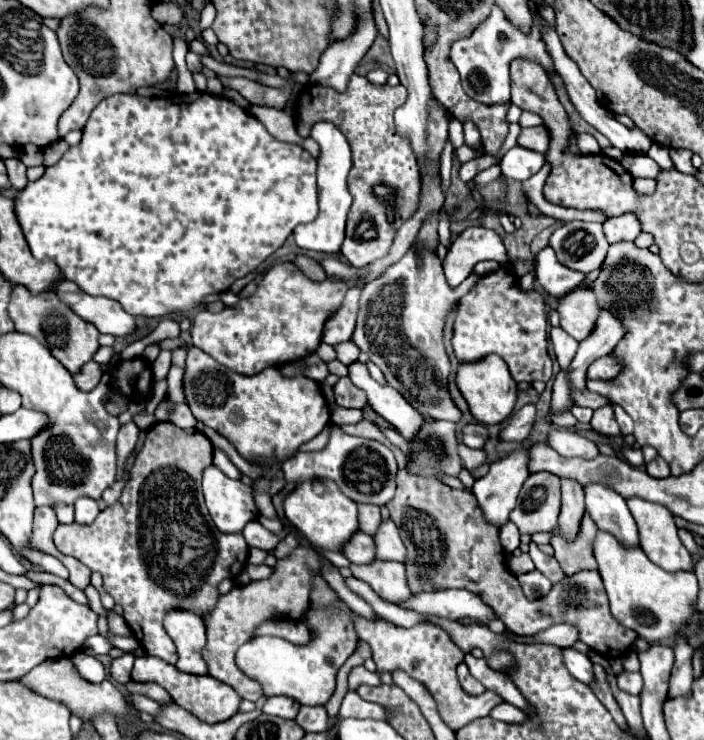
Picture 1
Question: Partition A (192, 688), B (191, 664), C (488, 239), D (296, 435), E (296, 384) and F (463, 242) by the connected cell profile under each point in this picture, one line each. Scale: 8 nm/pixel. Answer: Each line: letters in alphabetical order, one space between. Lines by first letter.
A
B
C F
D E

